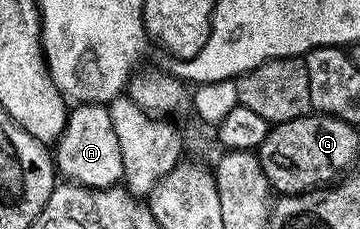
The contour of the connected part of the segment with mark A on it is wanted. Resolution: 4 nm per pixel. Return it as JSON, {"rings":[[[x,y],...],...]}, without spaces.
{"rings":[[[81,103],[68,110],[65,130],[55,143],[55,169],[66,182],[85,185],[88,189],[112,189],[123,178],[123,159],[119,151],[119,135],[115,135],[113,122],[109,120],[109,110],[101,103]]]}

